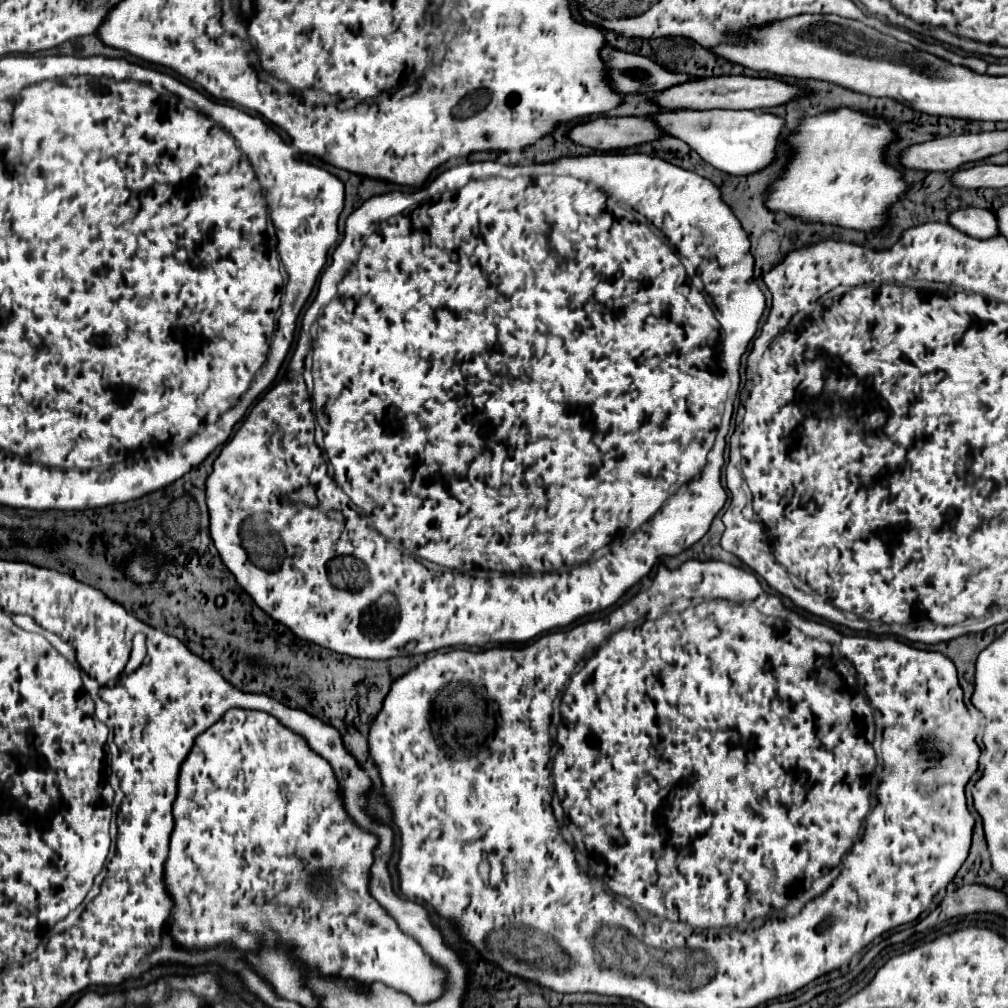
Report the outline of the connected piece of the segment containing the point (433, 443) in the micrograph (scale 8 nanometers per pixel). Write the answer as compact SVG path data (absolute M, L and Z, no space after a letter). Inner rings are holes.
M634 152L634 154L588 154L588 156L566 156L566 158L560 158L560 160L556 160L556 162L544 162L544 163L536 163L536 162L535 162L535 163L532 163L532 164L526 164L526 165L516 165L516 166L513 166L513 165L504 165L504 164L501 164L501 163L499 163L499 162L497 162L497 161L483 161L483 162L476 162L476 163L469 163L469 164L462 164L462 166L456 166L456 168L450 168L450 170L446 170L446 172L444 172L444 174L442 174L442 176L438 176L438 178L436 178L436 180L434 180L434 182L432 182L432 184L428 184L428 186L426 186L426 188L422 188L422 190L418 190L418 192L412 192L412 194L404 194L404 192L390 192L390 194L382 194L382 196L372 196L372 198L368 198L368 200L366 200L366 202L364 202L364 204L362 204L362 206L360 206L360 208L356 208L356 210L354 210L354 212L352 212L352 214L350 214L350 216L348 216L348 218L346 218L346 228L344 228L344 238L342 238L342 242L340 242L340 244L338 244L338 248L336 248L336 250L334 250L334 254L332 254L332 264L330 264L330 266L327 266L327 267L326 267L326 268L325 268L325 270L324 270L324 274L322 274L322 278L320 278L320 284L318 284L318 294L316 294L316 302L312 302L312 304L310 304L310 308L308 308L308 310L306 310L306 314L304 314L304 320L302 320L302 332L300 332L300 340L298 340L298 344L296 344L296 348L294 348L294 352L292 352L292 358L290 358L290 364L288 364L288 368L286 368L286 374L284 374L284 376L282 376L282 380L280 380L280 382L276 382L276 384L274 384L274 386L272 386L272 388L270 388L270 390L268 390L268 392L266 392L266 394L264 394L264 396L262 396L262 398L260 398L260 400L258 400L258 402L256 402L256 404L254 404L254 406L252 406L252 410L250 410L250 414L248 414L248 416L246 416L246 418L244 418L244 422L242 422L242 426L240 426L240 428L238 428L238 432L236 432L236 434L234 434L234 436L232 436L232 438L230 438L230 440L228 440L228 442L226 442L226 444L224 444L224 448L222 448L222 452L220 452L220 454L218 454L218 458L216 458L216 460L214 460L214 470L212 470L212 474L210 474L210 476L208 476L208 480L206 480L206 506L208 506L208 512L210 512L210 536L212 536L212 540L214 540L214 546L216 546L216 550L218 550L218 554L220 554L220 558L222 558L222 562L224 562L224 564L226 564L226 568L228 568L228 570L230 570L230 572L232 572L232 574L234 574L234 578L236 578L236 580L238 580L238 584L240 584L240 586L242 586L242 588L244 588L244 590L246 590L246 592L248 592L248 594L250 594L250 596L252 596L252 600L254 600L254 602L256 602L256 604L258 604L258 606L260 606L260 608L262 608L262 610L264 610L264 612L266 612L266 614L268 614L268 616L272 616L272 618L274 618L274 620L276 620L276 622L280 622L280 624L284 624L284 626L288 626L288 628L290 628L290 630L292 630L292 632L294 632L294 634L296 634L296 636L298 636L298 638L302 638L302 640L308 640L308 642L314 642L314 644L318 644L318 646L322 646L322 648L328 648L328 650L332 650L332 652L338 652L338 654L346 654L346 656L352 656L352 658L368 658L368 660L388 660L388 658L394 658L394 656L400 656L400 654L408 654L408 656L414 656L414 654L426 654L426 652L434 652L434 650L440 650L440 648L450 648L450 646L484 646L484 644L490 644L490 642L496 642L496 644L516 644L516 642L528 642L528 640L532 640L532 638L534 638L534 636L538 636L538 634L544 634L544 632L550 632L550 630L554 630L554 628L564 628L564 626L570 626L570 624L572 624L572 622L574 622L574 620L578 620L578 618L582 618L582 616L586 616L586 614L592 614L592 612L600 612L600 610L604 610L604 608L608 608L608 606L612 606L612 604L614 604L614 602L616 602L616 600L618 600L618 598L620 598L620 596L622 596L622 594L624 594L624 592L626 592L626 590L628 590L628 588L630 588L630 586L634 586L634 584L636 584L636 582L638 582L638 580L640 580L640 578L644 578L644 576L648 576L648 574L650 574L650 572L652 572L652 568L654 568L654 566L656 566L656 564L658 564L658 562L660 562L660 560L662 560L662 558L664 558L664 556L676 556L676 554L680 554L680 552L682 552L682 550L686 550L686 548L690 548L690 546L692 546L692 544L694 544L694 542L698 542L698 540L700 540L700 538L702 538L702 536L704 536L704 534L706 534L706 532L708 532L708 528L710 528L710 524L712 524L712 520L714 520L714 516L716 516L716 514L718 514L718 512L720 512L720 508L722 508L722 506L724 506L724 502L726 502L726 492L724 492L724 488L722 488L722 484L721 484L721 479L720 479L720 477L721 477L721 470L722 470L722 467L723 467L723 465L724 465L724 450L725 450L725 447L726 447L726 444L727 444L727 442L726 442L726 436L727 436L727 434L728 434L728 431L729 431L729 428L730 428L730 423L731 423L731 419L732 419L732 417L733 417L733 413L734 413L734 403L733 403L733 401L734 401L734 400L735 400L735 399L736 399L736 396L737 396L737 394L738 394L738 392L739 392L739 384L740 384L740 372L738 372L738 370L740 370L740 358L742 358L742 354L744 354L744 352L746 352L746 348L748 348L748 344L750 344L750 340L752 340L752 338L754 338L754 334L756 334L756 330L758 330L758 322L760 322L760 318L762 318L762 312L764 312L764 294L762 294L762 292L760 292L760 288L758 288L758 284L756 284L756 282L754 282L754 258L752 258L752 254L750 254L750 240L748 240L748 236L746 236L746 232L744 232L744 230L742 230L742 226L740 226L740 222L738 222L738 218L736 218L736 216L734 216L734 214L732 214L732 210L730 210L730 208L728 208L728 206L726 206L726 204L724 204L724 202L722 202L722 198L720 198L720 190L718 190L718 188L716 188L716 186L714 186L714 184L712 184L712 182L710 182L710 180L706 180L706 178L702 178L702 176L696 176L696 174L694 174L694 172L688 172L688 170L682 170L682 168L678 168L678 166L674 166L674 164L670 164L670 162L664 162L664 160L660 160L660 158L654 158L654 156L648 156L648 154L640 154L640 156L636 156L636 152ZM622 204L626 204L626 206L628 206L628 208L634 208L634 210L638 210L638 212L640 212L640 214L644 214L644 216L646 216L646 218L648 218L648 222L652 222L652 224L654 224L654 226L656 226L656 228L658 228L658 230L660 230L660 232L662 232L662 234L664 234L664 236L666 236L666 238L668 238L668 240L670 240L670 242L672 242L672 244L674 244L674 246L676 246L676 250L678 250L678 255L679 255L679 257L680 257L680 258L678 258L678 256L676 256L676 252L674 252L674 250L672 250L672 248L670 248L670 246L668 246L668 244L666 244L666 242L664 242L664 240L662 240L662 238L660 238L660 236L658 236L658 234L656 234L656 232L652 232L652 228L650 228L650 226L648 226L648 224L642 224L642 222L638 222L638 220L636 220L636 218L634 218L634 214L632 214L632 212L630 212L630 210L628 210L628 208L624 208L624 206L622 206ZM318 316L320 316L320 320L318 320L318 324L320 324L320 328L318 328L318 338L316 338L316 340L314 340L314 348L312 348L312 350L314 350L314 368L312 368L312 376L314 376L314 392L312 392L312 398L314 398L314 408L316 408L316 420L318 420L318 424L320 424L320 426L319 426L319 425L316 425L316 426L315 426L315 440L316 440L316 442L314 442L314 414L312 414L312 402L310 402L310 396L308 396L308 392L306 392L306 386L304 386L304 380L302 380L302 370L304 370L304 356L306 356L306 352L308 352L308 350L310 350L310 344L312 344L312 340L310 340L310 326L312 326L312 324L314 324L314 322L316 322L316 318L318 318ZM323 438L324 438L324 450L326 450L326 454L328 454L328 460L330 460L330 462L332 462L332 466L334 466L334 480L336 480L336 482L334 482L334 480L332 480L332 478L330 478L330 476L328 476L328 473L329 473L329 474L332 474L332 473L333 473L333 470L332 470L332 467L331 467L331 465L328 465L328 472L327 472L327 465L326 465L326 462L324 462L324 458L322 458L322 451L321 451L321 449L320 449L320 448L318 448L318 446L319 446L319 447L322 447L322 443L323 443L323 441L322 441L322 440L323 440ZM306 484L316 484L316 488L318 488L318 490L316 490L316 494L318 494L318 504L322 504L322 508L310 508L310 506L280 506L280 496L282 496L282 494L288 494L288 492L292 492L292 490L297 490L297 489L299 489L299 488L300 488L300 487L303 487L303 486L306 486ZM342 490L344 490L344 492L346 492L346 494L348 494L348 498L350 498L350 500L352 500L352 504L354 504L354 506L356 506L356 508L360 508L360 510L362 510L362 512L364 512L364 515L361 515L361 514L358 514L358 513L357 513L357 512L356 512L356 511L355 511L355 510L354 510L354 506L352 506L352 504L350 504L350 500L348 500L348 498L346 498L346 494L344 494L344 492L342 492ZM330 510L342 510L342 512L350 512L350 510L354 510L354 512L351 512L351 517L347 517L347 519L346 519L346 521L345 521L345 523L344 523L344 524L340 524L340 522L336 522L336 520L332 520L332 518L328 518L328 512L330 512ZM332 526L338 526L338 530L336 530L336 532L332 532L332 538L328 538L328 530L330 530L330 528L332 528ZM342 554L348 554L348 556L354 556L354 558L358 558L358 560L362 560L362 562L364 562L364 564L366 564L366 568L368 568L368 584L366 584L366 588L362 588L362 590L356 590L356 592L350 592L350 590L340 590L340 588L334 588L334 586L330 586L330 582L328 582L328 576L326 576L326 564L328 564L328 560L330 560L330 558L334 558L334 556L342 556ZM384 614L388 614L388 624L384 624L384 622L382 622L382 616L384 616Z

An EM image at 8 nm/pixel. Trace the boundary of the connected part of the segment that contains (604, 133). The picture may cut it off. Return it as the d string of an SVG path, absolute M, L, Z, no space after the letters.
M596 118L570 128L568 138L574 144L608 152L628 148L660 138L664 132L646 118Z

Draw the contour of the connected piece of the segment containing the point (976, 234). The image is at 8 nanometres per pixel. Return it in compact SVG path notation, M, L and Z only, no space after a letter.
M980 208L956 210L950 216L950 224L962 230L964 234L970 234L972 238L980 238L980 240L1000 234L996 214L992 214L990 210L980 210Z

